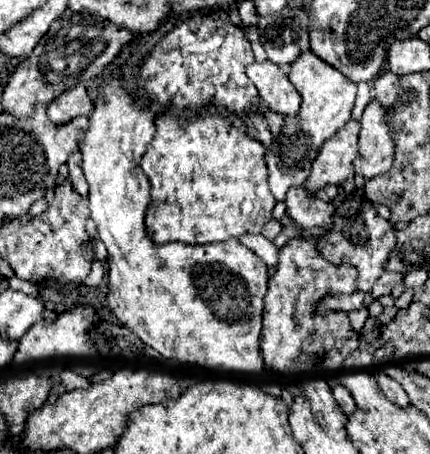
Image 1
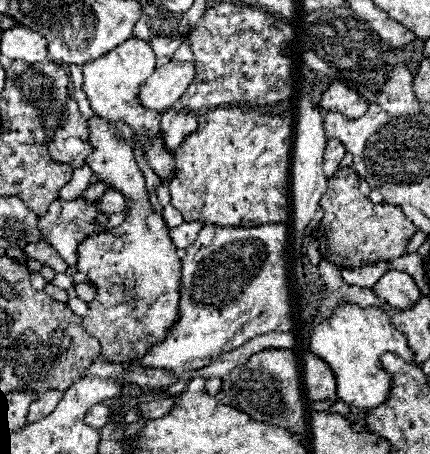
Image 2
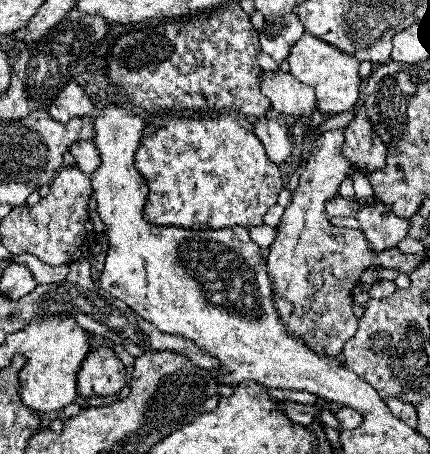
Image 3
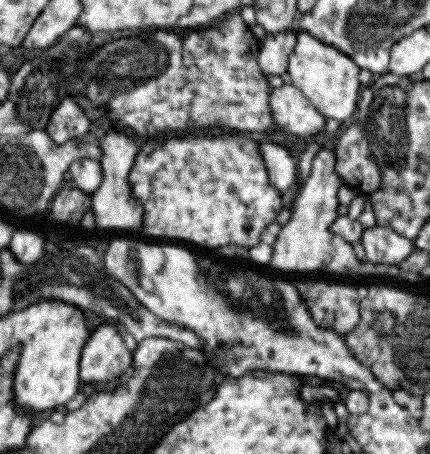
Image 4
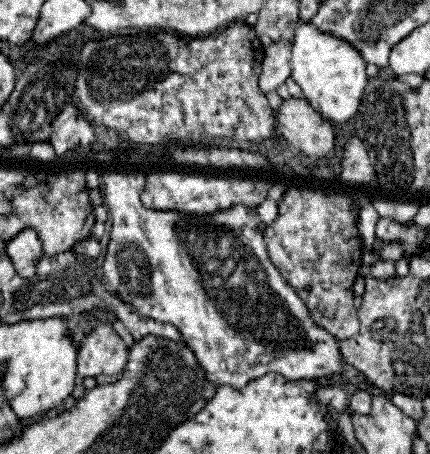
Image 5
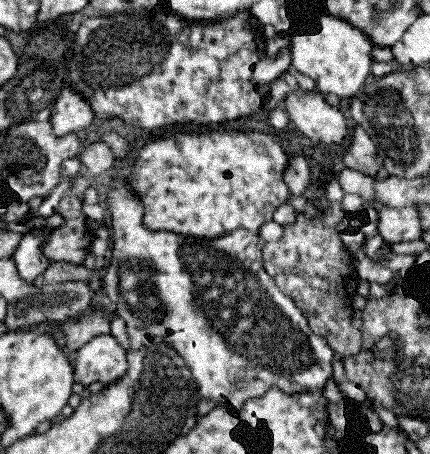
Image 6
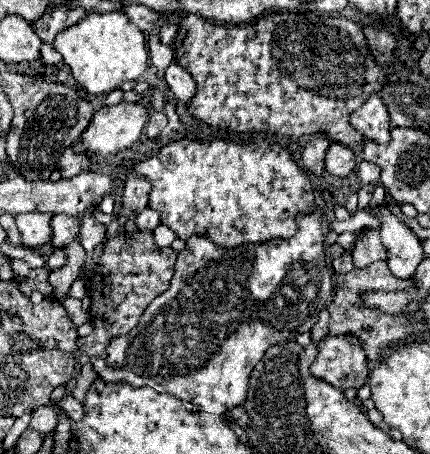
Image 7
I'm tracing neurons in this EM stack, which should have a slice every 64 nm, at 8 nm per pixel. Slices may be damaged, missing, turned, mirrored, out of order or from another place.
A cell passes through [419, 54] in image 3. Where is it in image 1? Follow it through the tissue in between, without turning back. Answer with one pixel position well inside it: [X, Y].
[412, 55]

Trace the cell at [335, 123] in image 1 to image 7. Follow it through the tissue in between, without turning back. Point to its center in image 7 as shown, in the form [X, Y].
[103, 51]

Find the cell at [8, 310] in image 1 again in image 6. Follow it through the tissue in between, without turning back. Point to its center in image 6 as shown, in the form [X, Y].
[29, 256]

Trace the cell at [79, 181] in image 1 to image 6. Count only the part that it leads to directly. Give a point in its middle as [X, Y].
[99, 158]

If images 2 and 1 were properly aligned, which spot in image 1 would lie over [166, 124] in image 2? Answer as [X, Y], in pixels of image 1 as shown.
[279, 134]

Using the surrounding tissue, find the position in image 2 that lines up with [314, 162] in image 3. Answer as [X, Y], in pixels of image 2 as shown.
[129, 161]

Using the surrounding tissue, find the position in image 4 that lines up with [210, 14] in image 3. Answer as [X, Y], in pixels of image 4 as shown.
[208, 24]

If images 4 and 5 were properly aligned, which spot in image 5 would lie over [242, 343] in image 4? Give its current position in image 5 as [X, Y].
[238, 347]

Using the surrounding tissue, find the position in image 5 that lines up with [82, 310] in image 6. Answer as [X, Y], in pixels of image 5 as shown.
[82, 299]

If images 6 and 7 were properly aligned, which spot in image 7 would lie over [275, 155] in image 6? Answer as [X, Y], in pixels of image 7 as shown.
[164, 159]

